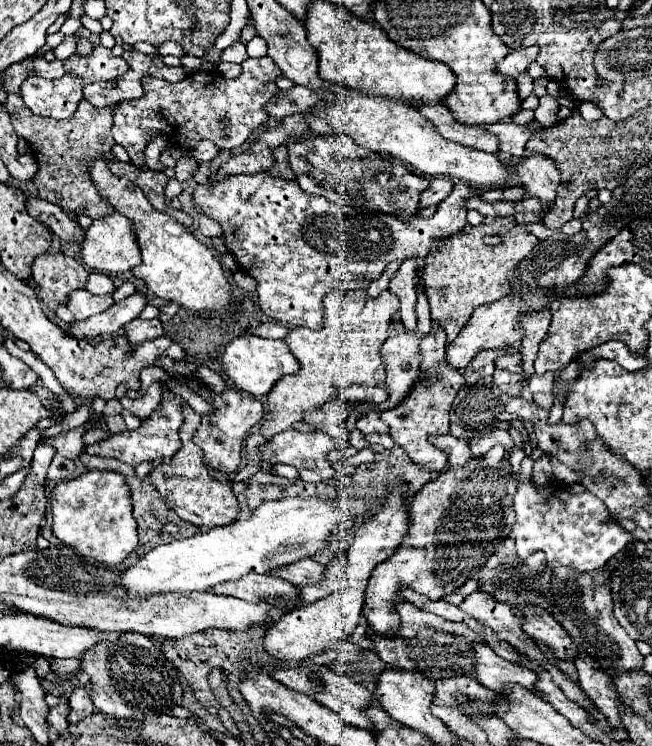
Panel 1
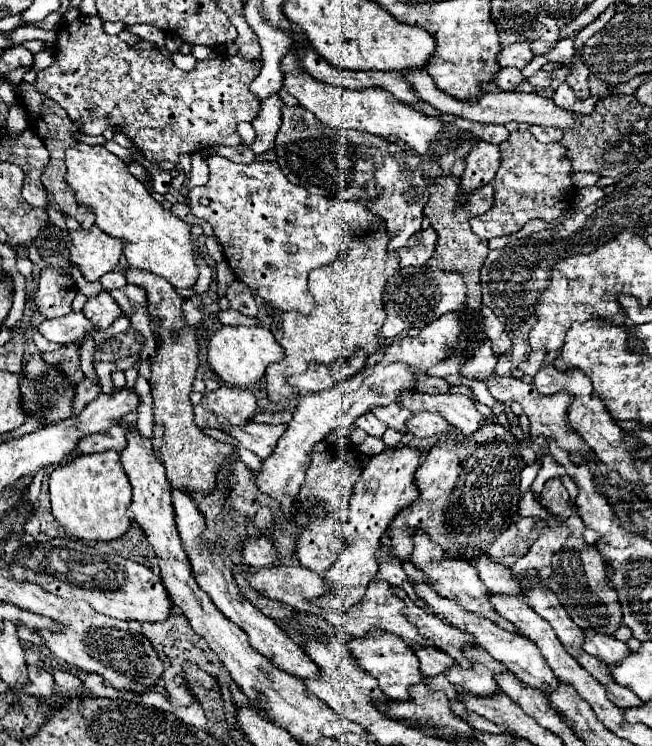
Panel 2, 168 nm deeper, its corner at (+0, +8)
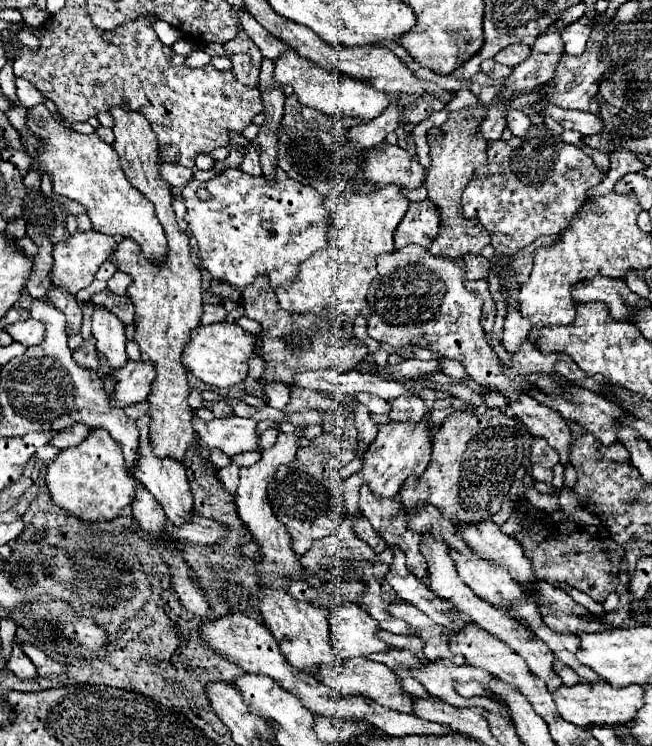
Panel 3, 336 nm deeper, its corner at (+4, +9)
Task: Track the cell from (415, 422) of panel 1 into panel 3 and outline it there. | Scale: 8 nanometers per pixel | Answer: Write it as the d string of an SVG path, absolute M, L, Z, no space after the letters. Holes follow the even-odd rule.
M358 393L356 399L358 399L362 405L366 405L366 407L370 409L370 413L384 413L384 415L388 415L390 409L392 409L388 401L378 399L378 397L374 397L374 395L368 395L368 393Z

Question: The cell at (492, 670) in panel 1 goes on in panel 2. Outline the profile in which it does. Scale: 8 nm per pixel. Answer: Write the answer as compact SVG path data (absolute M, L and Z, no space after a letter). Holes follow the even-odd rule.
M394 588L394 594L404 602L404 610L402 610L404 616L418 628L418 632L426 640L432 642L432 646L436 646L438 650L452 656L462 668L470 668L470 662L464 658L464 652L462 652L464 644L474 646L472 638L468 638L468 634L460 634L460 630L454 630L454 626L440 622L440 618L436 618L434 614L428 614L420 606L416 606L402 588Z

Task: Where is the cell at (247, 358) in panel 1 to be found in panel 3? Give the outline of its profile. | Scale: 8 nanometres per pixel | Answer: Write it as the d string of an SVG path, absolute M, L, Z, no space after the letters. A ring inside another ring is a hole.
M212 323L212 325L200 325L192 331L192 341L188 343L184 351L184 365L188 371L194 373L202 383L212 387L232 387L242 383L242 379L248 375L248 361L256 355L256 335L248 335L240 325L236 323Z

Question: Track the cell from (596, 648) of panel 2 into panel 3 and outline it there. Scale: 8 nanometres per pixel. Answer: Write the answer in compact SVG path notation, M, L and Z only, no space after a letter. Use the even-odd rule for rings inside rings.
M538 581L536 589L540 591L540 599L552 601L546 607L538 607L542 613L542 619L554 627L560 633L596 633L596 631L604 631L604 623L600 623L598 619L592 619L588 613L588 609L584 609L582 605L574 603L570 595L566 595L564 591L556 589L554 585L548 585L544 581Z

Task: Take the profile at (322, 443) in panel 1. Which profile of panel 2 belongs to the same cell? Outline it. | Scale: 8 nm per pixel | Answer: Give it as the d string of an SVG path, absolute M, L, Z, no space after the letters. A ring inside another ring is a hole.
M248 422L244 426L220 426L220 430L228 436L232 436L234 440L238 440L240 446L248 448L258 458L268 458L274 452L276 442L284 434L286 426L284 424L274 426L274 424Z

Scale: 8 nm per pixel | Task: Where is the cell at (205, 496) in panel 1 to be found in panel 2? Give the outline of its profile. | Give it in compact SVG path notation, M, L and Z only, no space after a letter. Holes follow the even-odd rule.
M126 268L126 280L128 284L140 286L146 290L148 296L148 316L150 320L158 320L158 338L160 346L156 348L156 358L150 364L150 388L154 398L154 432L152 432L152 444L154 454L162 460L166 468L166 478L172 482L172 486L180 486L180 490L204 490L210 492L216 488L216 470L220 470L220 464L224 458L230 458L236 450L234 444L220 442L208 434L204 434L194 424L194 412L190 402L192 392L192 380L198 368L198 332L200 326L192 326L186 322L182 314L182 304L186 298L182 298L176 288L166 282L162 276L156 276L146 270L138 268Z

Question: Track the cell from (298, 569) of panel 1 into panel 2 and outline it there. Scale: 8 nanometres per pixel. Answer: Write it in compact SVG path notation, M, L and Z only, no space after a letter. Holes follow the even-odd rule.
M260 536L258 540L244 544L242 548L242 562L246 566L264 568L264 566L272 566L276 560L278 560L278 552L268 538Z

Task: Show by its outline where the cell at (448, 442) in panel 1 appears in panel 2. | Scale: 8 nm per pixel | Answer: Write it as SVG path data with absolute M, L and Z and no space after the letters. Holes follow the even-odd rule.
M418 412L412 418L408 418L406 428L410 434L414 434L416 438L428 438L434 434L446 434L450 432L450 424L440 418L440 414L436 412Z

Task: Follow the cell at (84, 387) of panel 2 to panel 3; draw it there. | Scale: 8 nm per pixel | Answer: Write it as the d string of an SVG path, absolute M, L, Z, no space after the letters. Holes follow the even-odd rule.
M94 339L84 341L84 345L78 351L74 351L72 357L80 367L86 367L86 369L92 369L92 371L98 371L98 367L100 367L100 359L98 359L98 353L94 349Z

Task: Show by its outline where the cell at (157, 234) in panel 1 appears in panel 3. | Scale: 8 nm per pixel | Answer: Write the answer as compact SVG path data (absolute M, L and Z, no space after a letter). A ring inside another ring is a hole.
M34 105L28 109L28 127L44 143L44 153L38 153L40 169L52 175L54 191L58 195L82 203L96 231L130 237L140 245L144 259L154 263L166 261L166 235L154 215L154 205L138 189L128 185L112 145L100 141L96 133L82 135L78 131L64 129L56 119L52 119L44 105Z

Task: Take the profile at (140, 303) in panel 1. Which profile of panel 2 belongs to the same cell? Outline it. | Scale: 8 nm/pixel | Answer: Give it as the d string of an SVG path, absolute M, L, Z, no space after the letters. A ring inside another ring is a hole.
M70 312L56 320L44 320L38 324L38 332L56 344L68 344L86 334L86 330L92 328L92 322L82 312Z

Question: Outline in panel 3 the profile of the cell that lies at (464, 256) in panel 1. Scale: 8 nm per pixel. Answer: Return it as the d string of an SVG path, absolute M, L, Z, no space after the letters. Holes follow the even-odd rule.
M480 105L462 109L460 113L450 115L450 119L440 127L442 137L438 141L428 141L432 163L428 167L424 187L428 189L428 199L440 211L440 231L428 251L436 253L438 257L464 259L466 255L480 255L480 251L490 243L490 233L484 227L480 227L474 221L464 219L462 203L460 203L464 185L468 185L468 181L472 181L476 169L480 165L486 165L486 161L488 161L486 143L478 137L478 127L480 127L480 121L484 115L486 115L486 107L480 107Z

